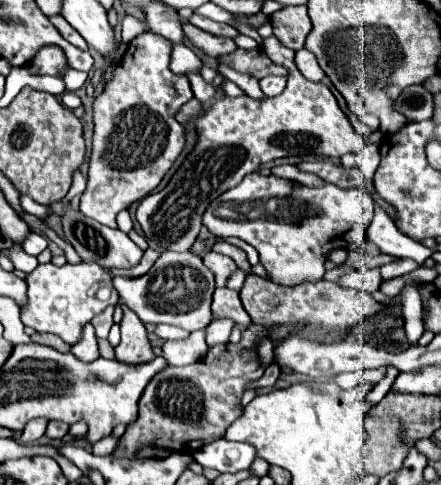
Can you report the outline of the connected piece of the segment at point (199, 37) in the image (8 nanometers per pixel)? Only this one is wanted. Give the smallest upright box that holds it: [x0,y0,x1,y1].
[184,23,238,57]

